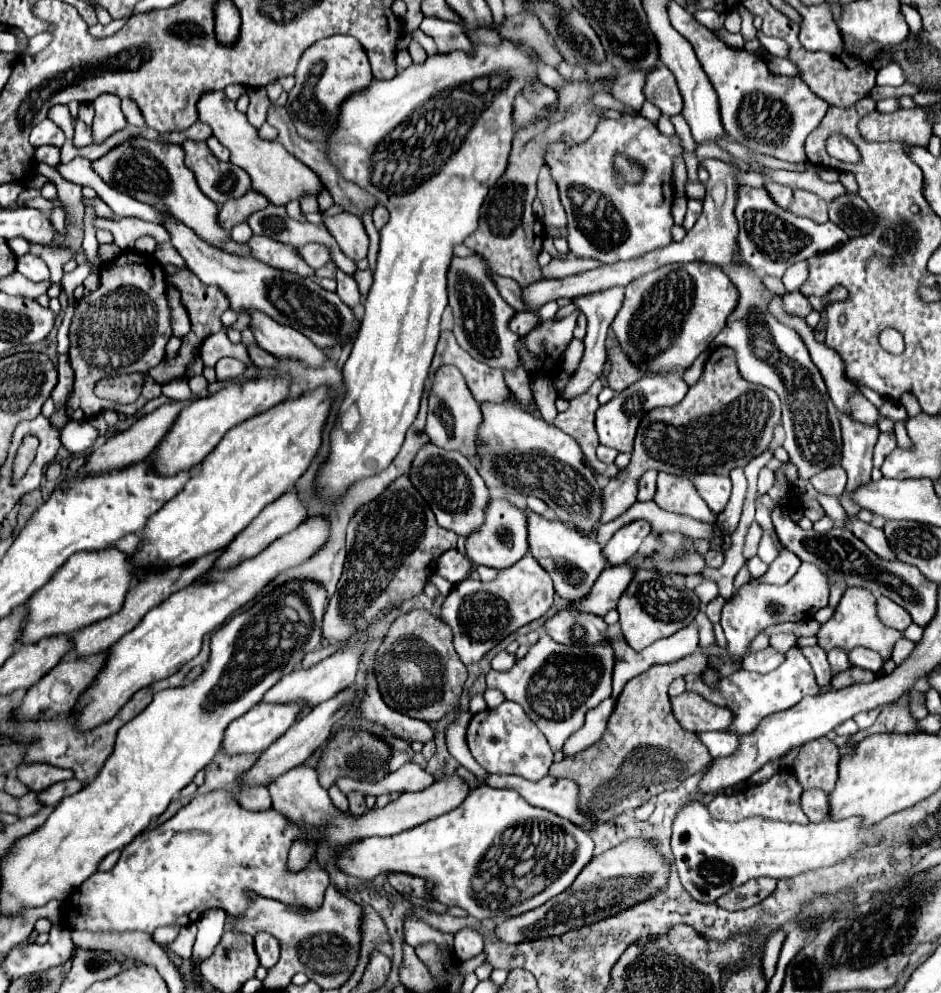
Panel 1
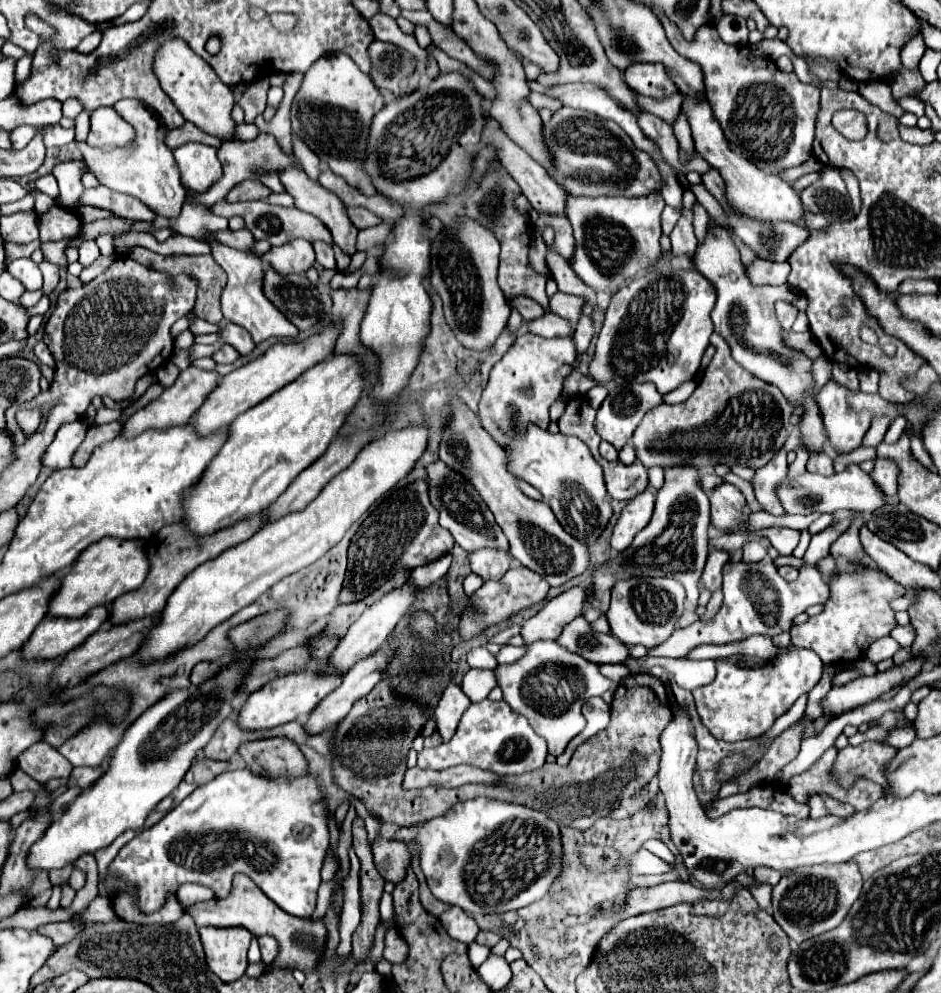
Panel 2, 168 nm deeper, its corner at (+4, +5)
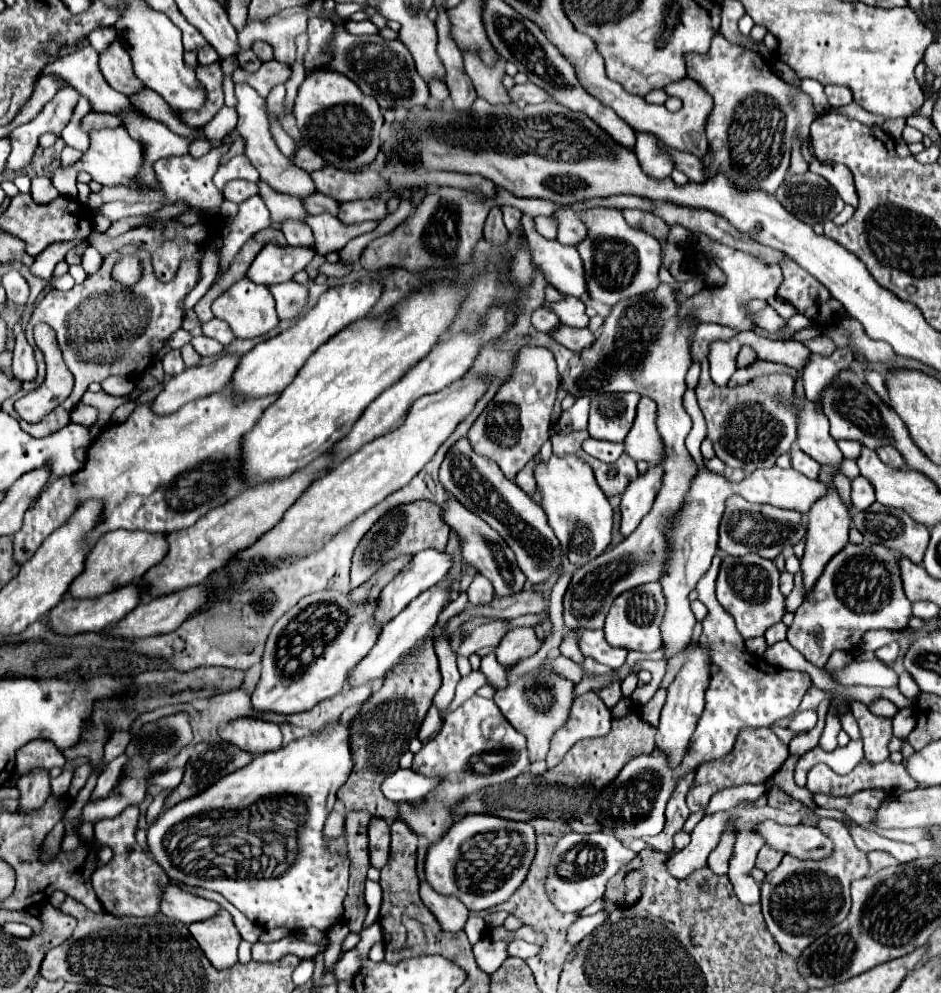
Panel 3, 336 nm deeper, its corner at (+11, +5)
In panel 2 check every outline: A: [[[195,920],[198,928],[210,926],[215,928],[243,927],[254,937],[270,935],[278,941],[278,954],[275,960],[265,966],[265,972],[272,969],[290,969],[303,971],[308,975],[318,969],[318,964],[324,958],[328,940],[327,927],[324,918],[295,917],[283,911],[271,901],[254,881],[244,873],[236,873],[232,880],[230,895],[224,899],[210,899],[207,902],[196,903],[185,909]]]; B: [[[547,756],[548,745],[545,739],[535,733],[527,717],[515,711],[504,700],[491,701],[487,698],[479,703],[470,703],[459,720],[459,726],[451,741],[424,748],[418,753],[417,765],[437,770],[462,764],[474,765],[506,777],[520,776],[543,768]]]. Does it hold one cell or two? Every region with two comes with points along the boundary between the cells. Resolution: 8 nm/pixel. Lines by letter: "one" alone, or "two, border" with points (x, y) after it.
A: one
B: one

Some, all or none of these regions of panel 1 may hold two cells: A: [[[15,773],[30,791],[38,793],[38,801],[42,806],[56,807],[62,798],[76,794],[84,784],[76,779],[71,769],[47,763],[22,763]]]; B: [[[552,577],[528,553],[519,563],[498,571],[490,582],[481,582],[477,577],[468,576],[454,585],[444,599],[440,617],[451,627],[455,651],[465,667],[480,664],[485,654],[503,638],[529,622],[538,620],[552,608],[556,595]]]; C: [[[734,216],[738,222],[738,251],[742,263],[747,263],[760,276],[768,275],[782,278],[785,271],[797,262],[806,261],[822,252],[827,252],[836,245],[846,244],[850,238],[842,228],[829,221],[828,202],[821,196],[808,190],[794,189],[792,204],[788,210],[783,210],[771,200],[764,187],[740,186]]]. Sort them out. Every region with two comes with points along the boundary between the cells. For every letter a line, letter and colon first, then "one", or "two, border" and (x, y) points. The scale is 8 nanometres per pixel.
A: two, border (74, 777), (52, 783), (37, 792)
B: one
C: two, border (788, 210), (795, 215), (806, 217), (816, 222), (828, 221)

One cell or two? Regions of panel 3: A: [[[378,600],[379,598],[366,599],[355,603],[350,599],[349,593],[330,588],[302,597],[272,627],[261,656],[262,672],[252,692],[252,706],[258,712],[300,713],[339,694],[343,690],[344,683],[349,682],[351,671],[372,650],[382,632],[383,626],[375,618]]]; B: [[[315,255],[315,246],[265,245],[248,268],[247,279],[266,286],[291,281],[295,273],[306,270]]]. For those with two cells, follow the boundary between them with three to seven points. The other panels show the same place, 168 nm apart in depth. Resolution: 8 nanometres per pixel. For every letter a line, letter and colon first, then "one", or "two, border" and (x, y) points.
A: one
B: one

